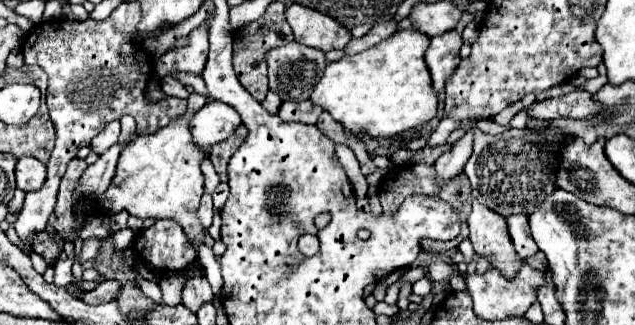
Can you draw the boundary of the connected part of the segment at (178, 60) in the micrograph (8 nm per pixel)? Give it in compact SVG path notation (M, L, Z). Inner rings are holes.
M207 18L201 26L191 30L189 42L181 48L175 48L167 54L163 54L155 62L155 72L159 76L167 76L171 70L183 70L201 74L203 66L207 62L207 50L209 50L209 24L213 18Z

